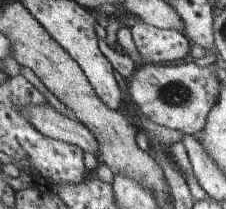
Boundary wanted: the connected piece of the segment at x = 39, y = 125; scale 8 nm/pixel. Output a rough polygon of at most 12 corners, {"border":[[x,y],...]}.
{"border":[[50,105],[20,113],[43,136],[100,160],[94,133]]}

